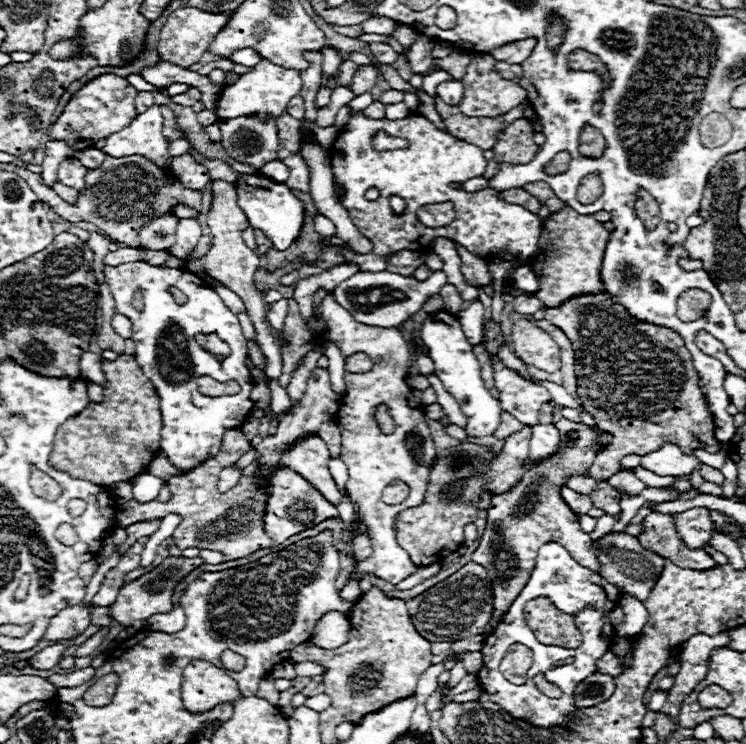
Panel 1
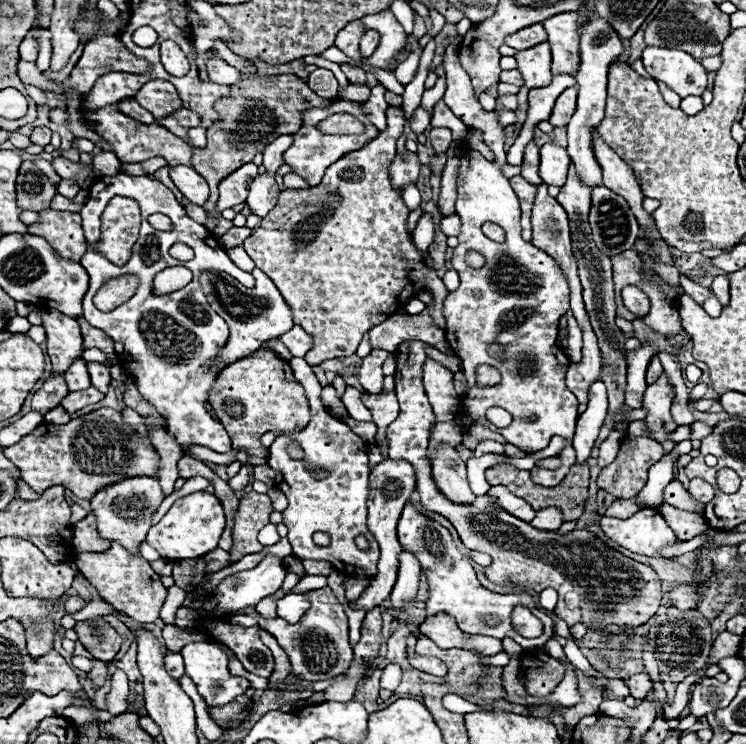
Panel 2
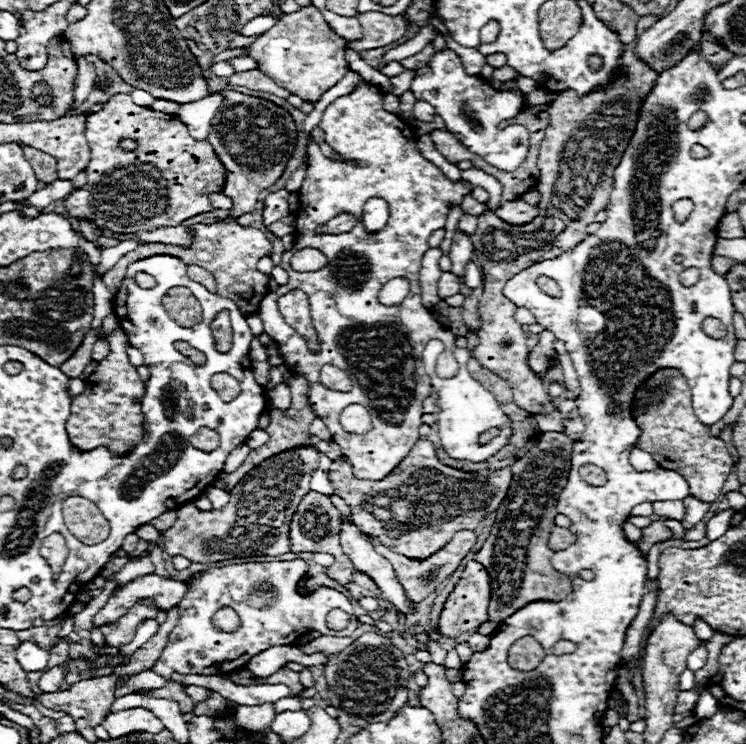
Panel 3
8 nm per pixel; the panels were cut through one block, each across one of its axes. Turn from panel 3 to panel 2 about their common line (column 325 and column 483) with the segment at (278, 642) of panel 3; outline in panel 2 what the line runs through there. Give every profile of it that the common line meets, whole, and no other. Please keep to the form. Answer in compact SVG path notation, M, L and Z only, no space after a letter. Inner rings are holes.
M410 504L402 510L402 516L400 516L400 522L398 522L398 540L400 544L414 552L414 556L418 558L418 562L422 564L422 570L428 578L428 600L426 600L426 616L434 616L438 612L446 612L450 614L456 622L458 622L458 628L466 634L484 634L484 636L494 636L498 640L510 636L514 642L518 642L524 650L526 648L536 648L536 646L544 646L546 640L554 634L554 628L552 628L552 618L546 616L538 604L534 602L534 596L528 594L528 592L516 592L516 594L496 594L496 592L490 592L486 590L478 578L476 578L476 572L472 568L472 560L468 556L464 556L456 544L452 542L452 536L446 528L442 528L438 522L432 522L428 520L426 516L422 516L418 510L414 510ZM522 602L526 606L530 606L530 610L542 620L544 624L544 632L542 636L534 638L534 640L526 640L524 636L520 636L512 624L510 624L510 614L512 614L512 608ZM488 618L500 618L498 624L494 626L488 626L486 620Z

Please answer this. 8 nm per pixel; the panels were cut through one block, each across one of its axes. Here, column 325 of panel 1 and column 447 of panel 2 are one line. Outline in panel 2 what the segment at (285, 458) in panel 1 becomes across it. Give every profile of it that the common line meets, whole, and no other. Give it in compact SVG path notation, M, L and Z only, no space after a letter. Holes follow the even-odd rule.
M442 442L436 446L434 458L432 458L432 476L436 486L454 502L458 504L470 504L474 502L474 494L470 490L470 484L466 480L466 466L456 452L454 446Z

